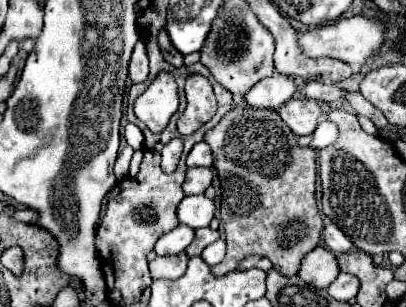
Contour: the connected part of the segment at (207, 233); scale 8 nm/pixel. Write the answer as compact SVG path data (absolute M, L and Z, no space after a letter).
M200 228L200 230L196 230L196 238L192 240L192 244L190 244L184 252L186 252L188 258L200 256L202 250L204 250L208 244L216 242L218 238L220 238L220 234L218 234L216 230L212 230L212 228Z

